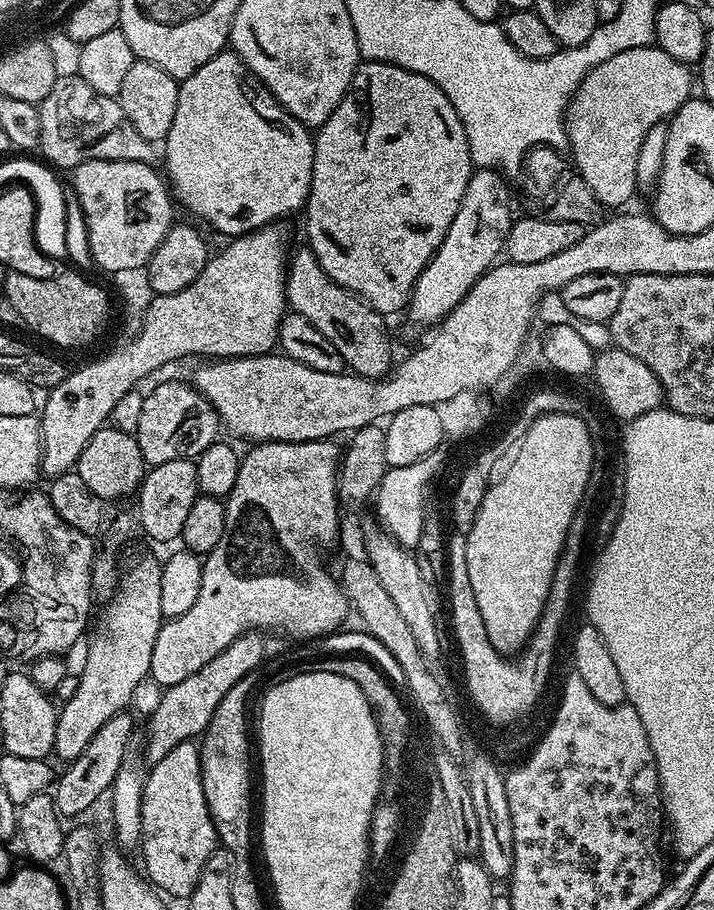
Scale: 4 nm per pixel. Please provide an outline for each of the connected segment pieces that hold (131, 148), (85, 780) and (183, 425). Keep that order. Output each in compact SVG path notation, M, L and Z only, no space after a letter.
M79 74L61 75L54 82L54 90L46 94L38 107L41 124L38 148L44 151L43 159L57 169L75 170L82 162L91 160L133 160L152 164L155 156L157 159L157 145L134 130L134 122L126 118L126 110L122 110L119 99L98 94L98 90Z
M123 711L110 718L110 722L106 722L106 726L102 726L102 730L90 738L90 746L86 746L86 750L82 750L82 754L78 754L78 758L65 767L68 769L64 777L55 781L51 798L61 817L82 815L103 792L105 795L111 789L125 756L130 752L128 743L132 740L132 720L128 715L127 711Z
M168 380L145 395L135 437L145 465L151 466L199 456L206 446L217 443L216 431L221 428L220 417L201 392L196 391L191 383Z

